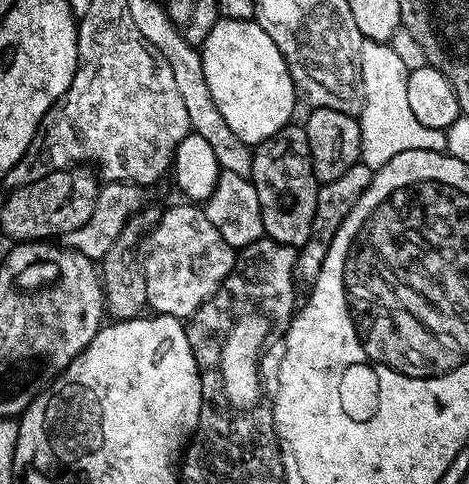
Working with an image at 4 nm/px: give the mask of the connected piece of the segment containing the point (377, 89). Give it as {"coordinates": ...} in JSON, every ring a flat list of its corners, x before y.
{"coordinates":[[363,39,360,50,360,70,364,90,364,102,360,113,361,163,377,170,404,150,446,152,446,132,443,129,429,128,416,122,416,114,412,114,412,109,408,107,408,90,406,89,408,70,400,62,396,50,392,50,389,42]]}

